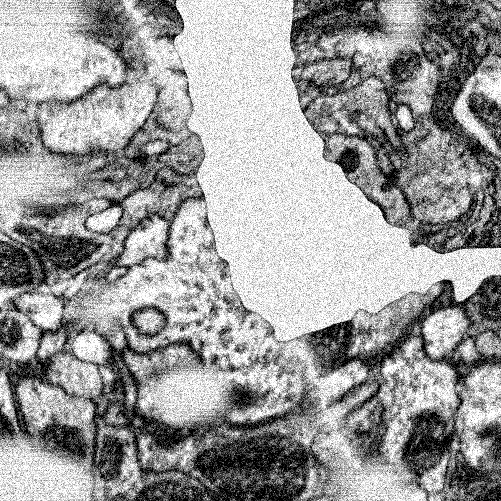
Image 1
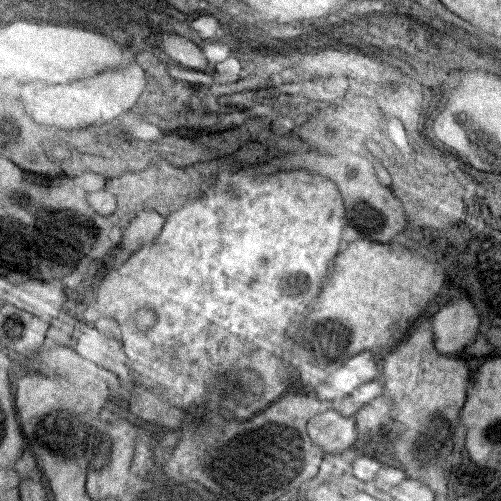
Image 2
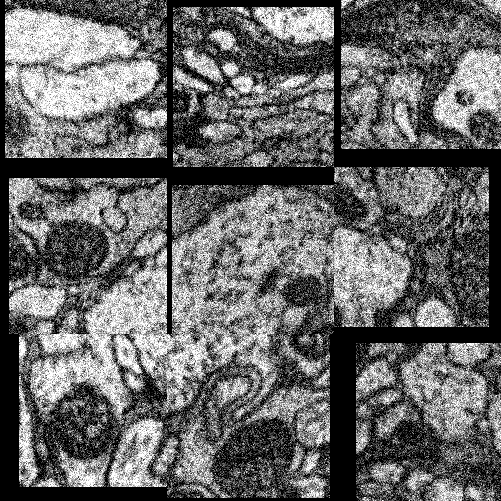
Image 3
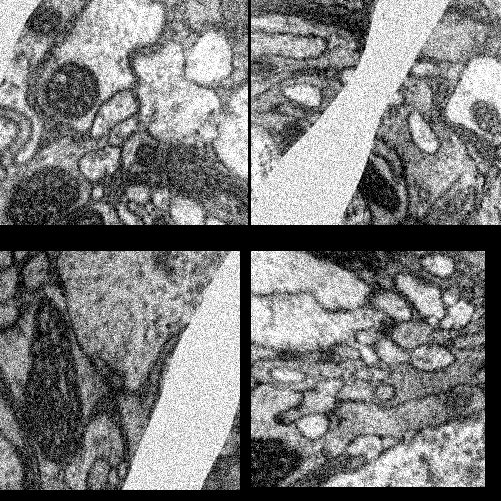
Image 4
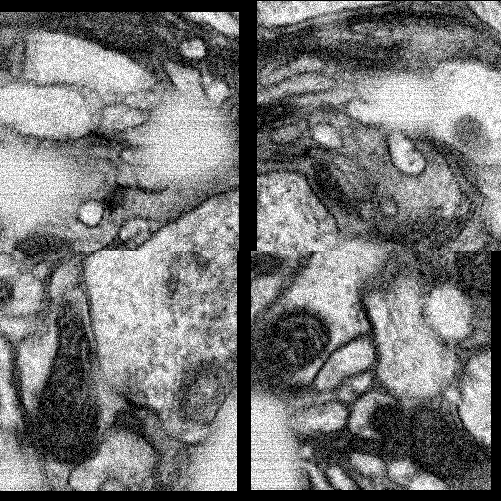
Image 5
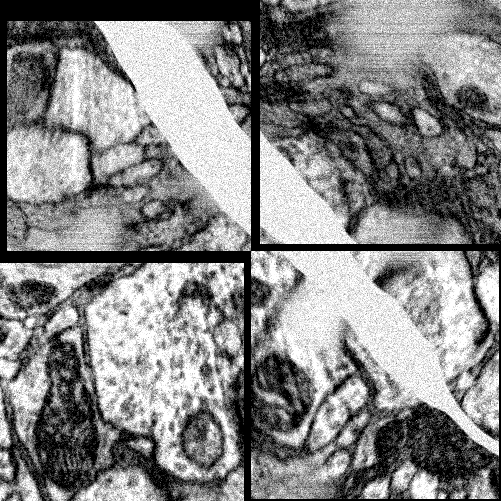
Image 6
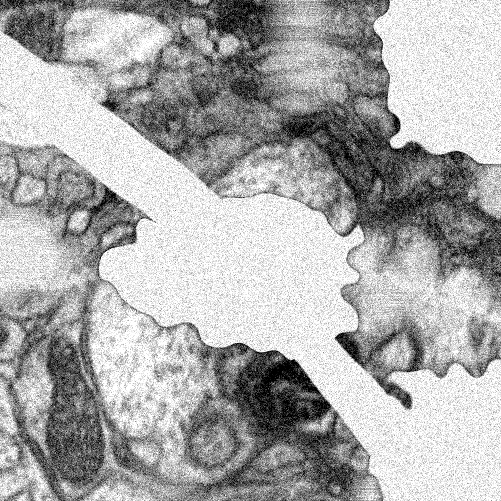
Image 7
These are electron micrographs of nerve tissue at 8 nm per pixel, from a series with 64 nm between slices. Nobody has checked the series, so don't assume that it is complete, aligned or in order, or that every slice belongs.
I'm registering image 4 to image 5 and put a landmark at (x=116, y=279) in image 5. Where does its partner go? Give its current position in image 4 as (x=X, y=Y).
(x=98, y=258)

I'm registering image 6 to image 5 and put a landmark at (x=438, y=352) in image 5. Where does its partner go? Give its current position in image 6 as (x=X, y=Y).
(x=476, y=340)

